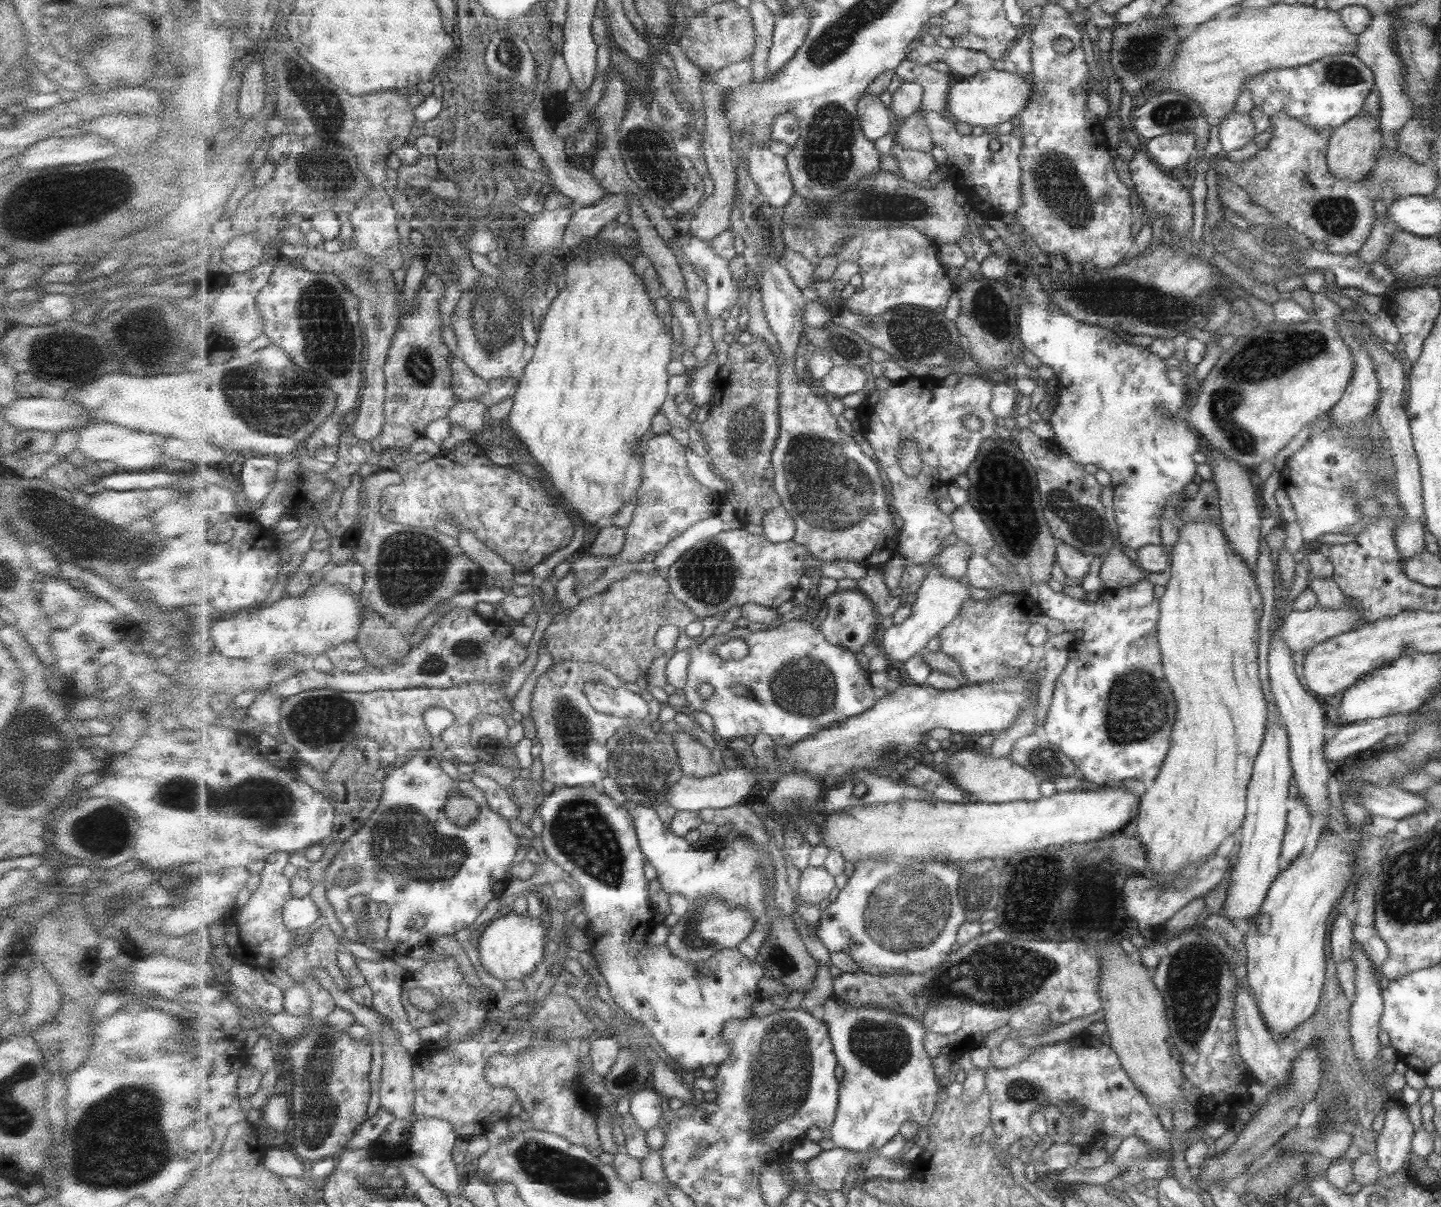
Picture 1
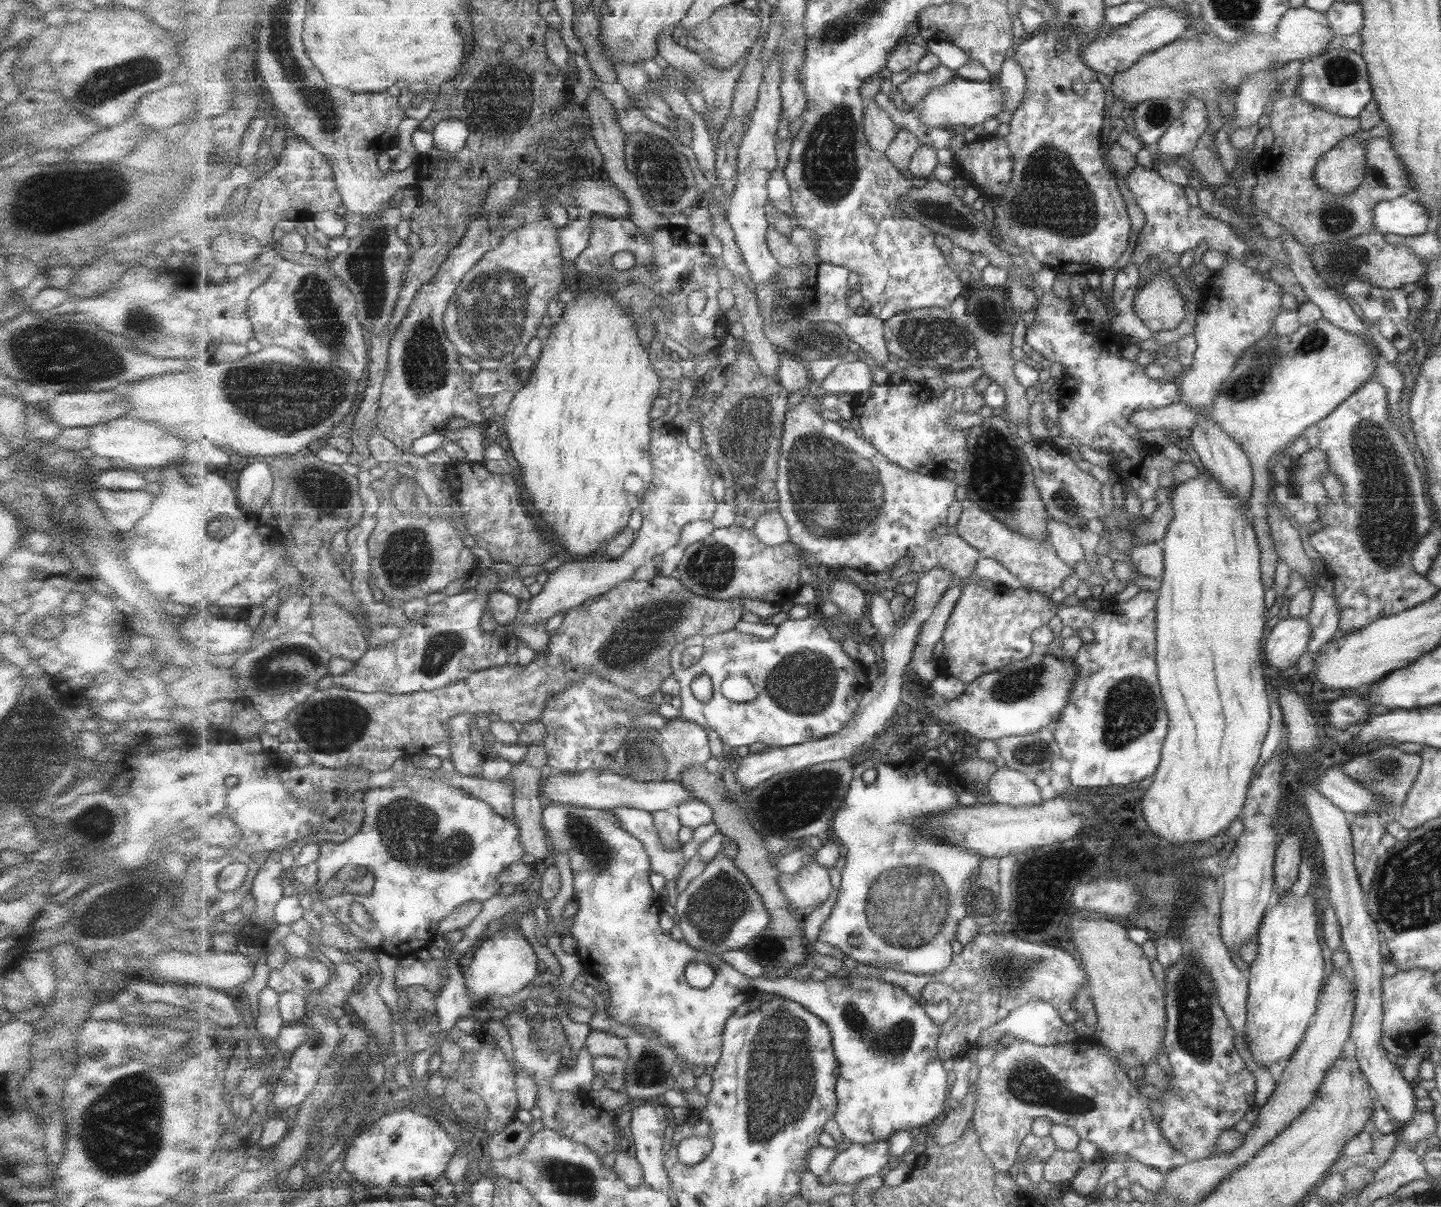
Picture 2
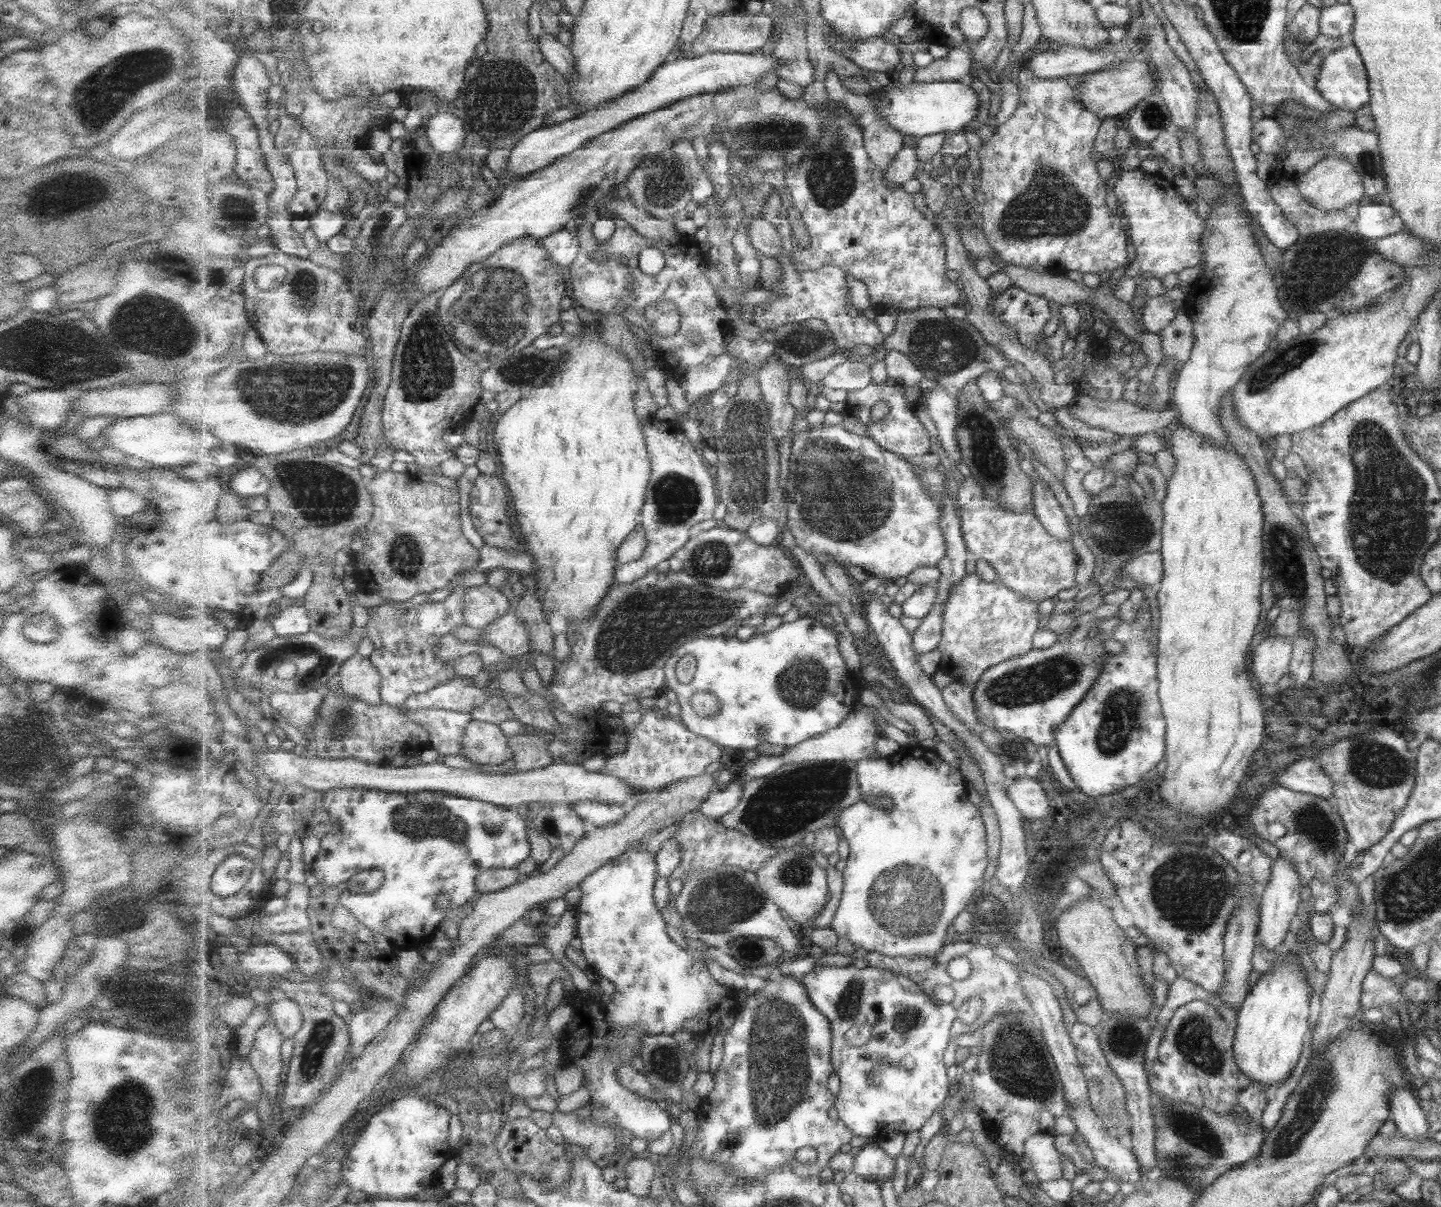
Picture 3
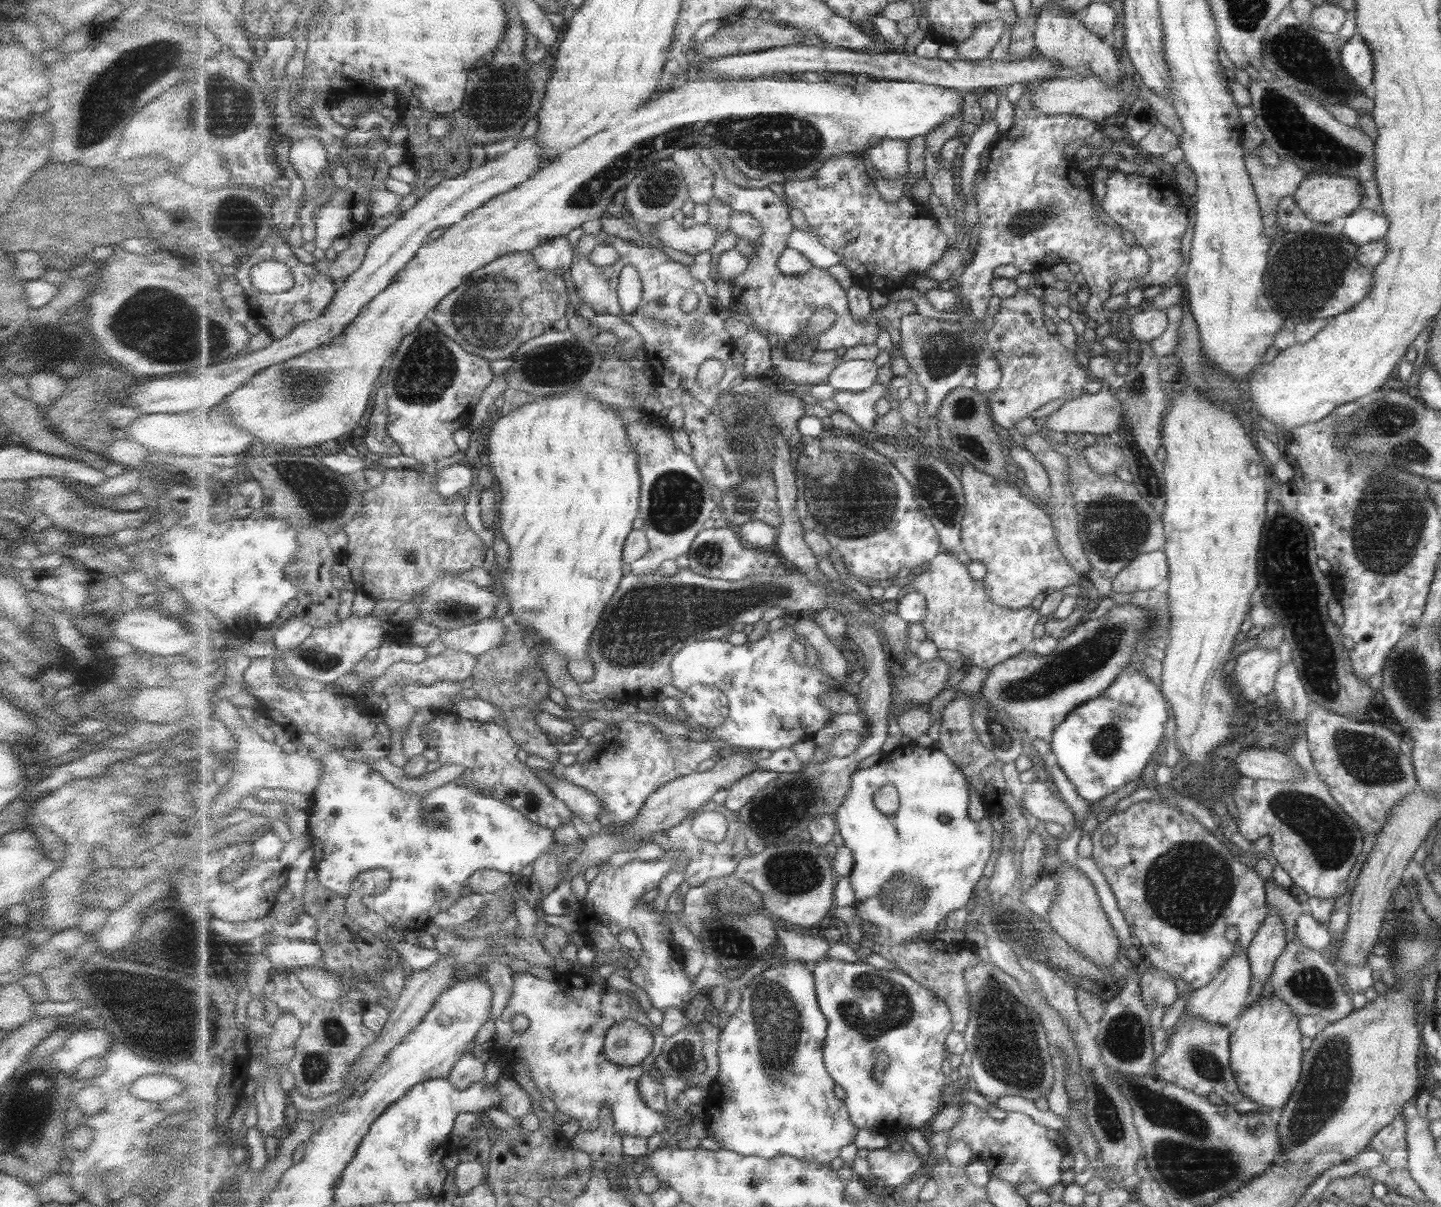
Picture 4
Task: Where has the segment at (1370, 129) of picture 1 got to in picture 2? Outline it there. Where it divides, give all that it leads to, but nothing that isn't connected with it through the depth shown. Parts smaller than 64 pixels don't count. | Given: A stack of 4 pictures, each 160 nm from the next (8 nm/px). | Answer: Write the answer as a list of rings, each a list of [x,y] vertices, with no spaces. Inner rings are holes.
[[[1350,134],[1327,150],[1313,167],[1313,182],[1327,194],[1344,196],[1356,192],[1363,180],[1365,140]]]

